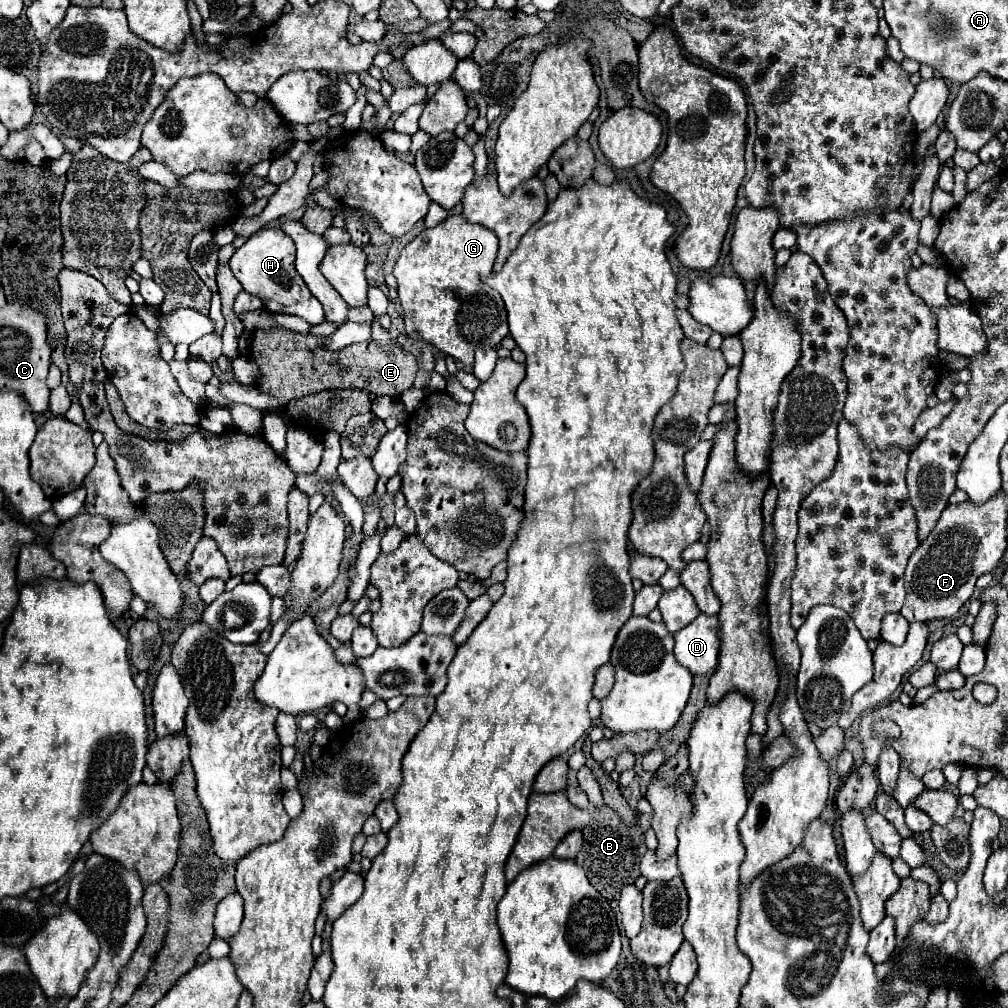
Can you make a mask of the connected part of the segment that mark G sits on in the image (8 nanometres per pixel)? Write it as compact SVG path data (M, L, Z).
M460 214L448 216L434 228L424 228L406 244L394 264L398 296L406 314L406 334L436 346L464 366L474 364L476 348L496 348L508 336L504 302L484 282L492 272L496 248L496 234L492 230L470 224Z

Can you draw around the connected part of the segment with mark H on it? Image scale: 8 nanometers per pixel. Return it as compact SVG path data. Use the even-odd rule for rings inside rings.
M262 228L260 232L252 234L230 258L228 266L242 284L246 292L252 292L262 298L264 308L268 312L284 312L284 314L296 314L310 324L324 322L324 310L322 304L308 292L306 284L300 280L296 268L294 268L294 242L276 228Z

